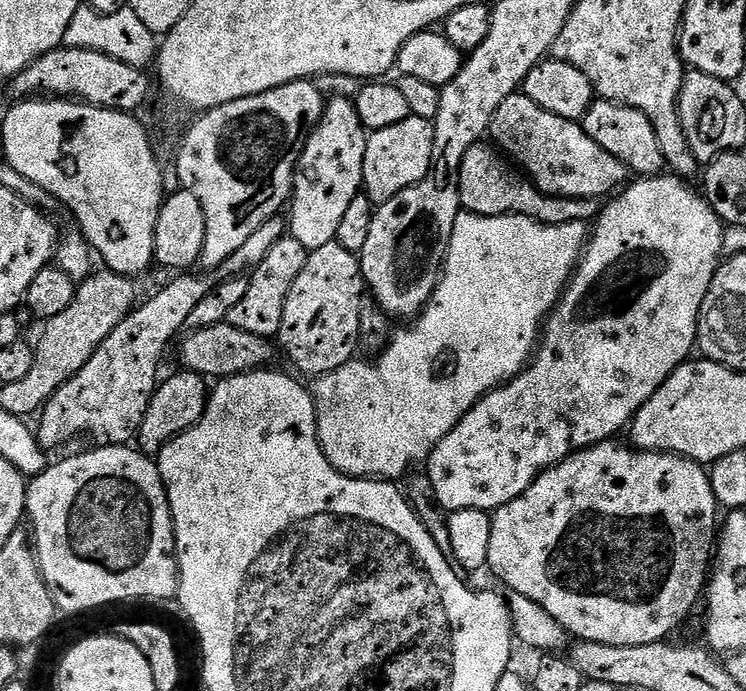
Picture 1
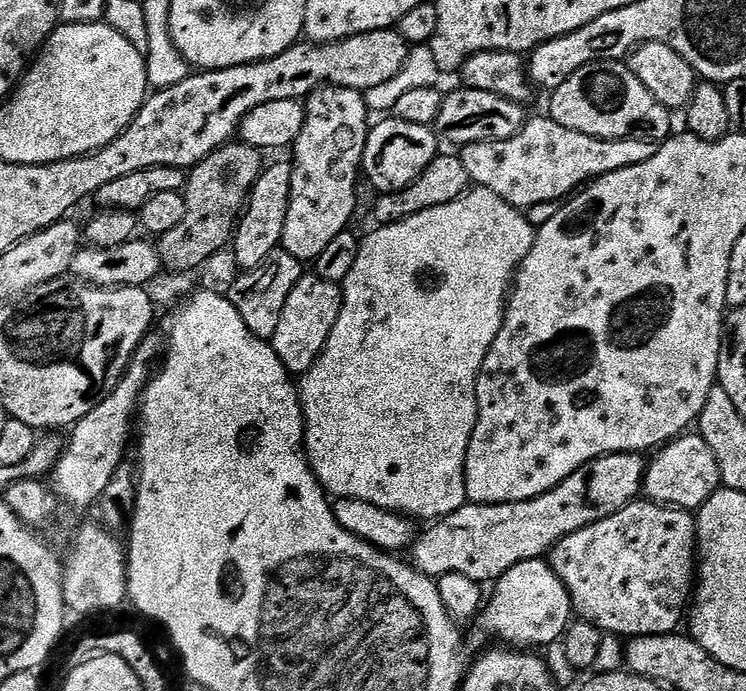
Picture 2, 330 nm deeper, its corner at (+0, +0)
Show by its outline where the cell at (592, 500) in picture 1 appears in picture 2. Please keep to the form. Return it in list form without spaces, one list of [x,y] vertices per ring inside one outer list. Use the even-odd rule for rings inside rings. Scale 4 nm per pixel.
[[[637,498],[622,510],[602,518],[574,534],[566,534],[553,547],[550,563],[554,574],[566,586],[573,613],[579,619],[598,626],[601,632],[619,638],[667,636],[675,633],[680,619],[685,619],[694,577],[698,572],[696,518],[682,508],[665,508],[647,498]]]

